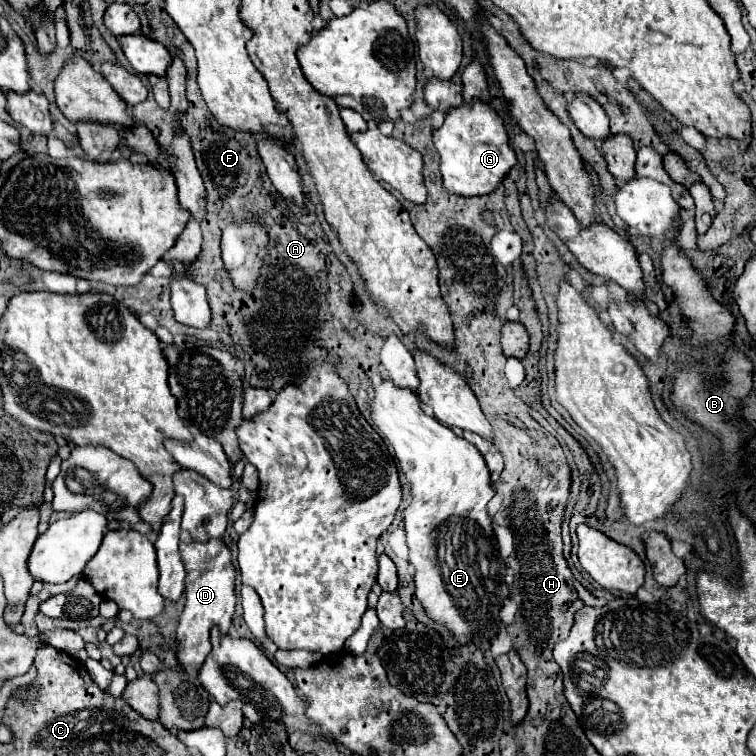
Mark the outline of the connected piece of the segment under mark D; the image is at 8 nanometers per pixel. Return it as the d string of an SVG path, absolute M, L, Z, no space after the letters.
M209 540L209 542L191 542L181 544L181 558L187 570L185 576L185 608L179 616L177 626L177 660L183 670L193 668L199 672L205 656L211 650L209 632L213 626L219 626L223 634L227 634L231 626L231 616L235 612L235 568L231 564L229 548L223 540Z

